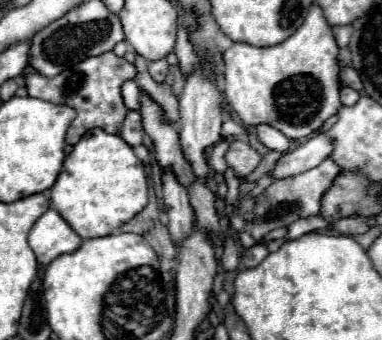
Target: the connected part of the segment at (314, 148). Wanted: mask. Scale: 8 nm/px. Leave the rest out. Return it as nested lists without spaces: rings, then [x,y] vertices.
[[[317,133],[315,137],[307,139],[303,145],[293,149],[291,153],[283,155],[267,175],[273,177],[273,181],[301,175],[317,167],[321,161],[325,161],[329,157],[329,149],[331,149],[329,137],[325,137],[325,133]]]

